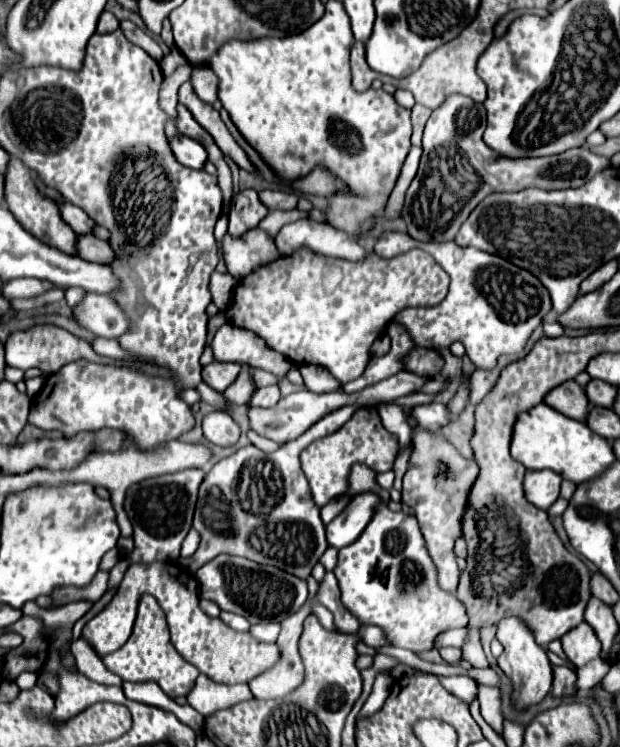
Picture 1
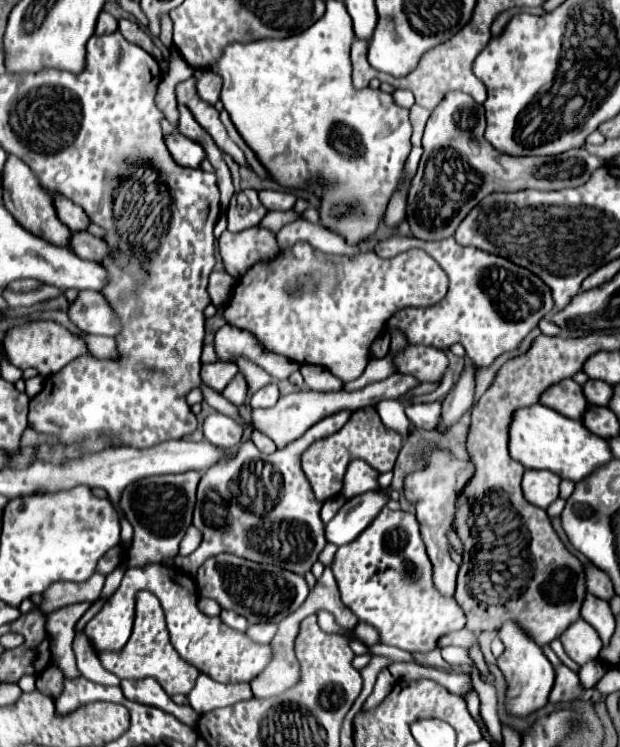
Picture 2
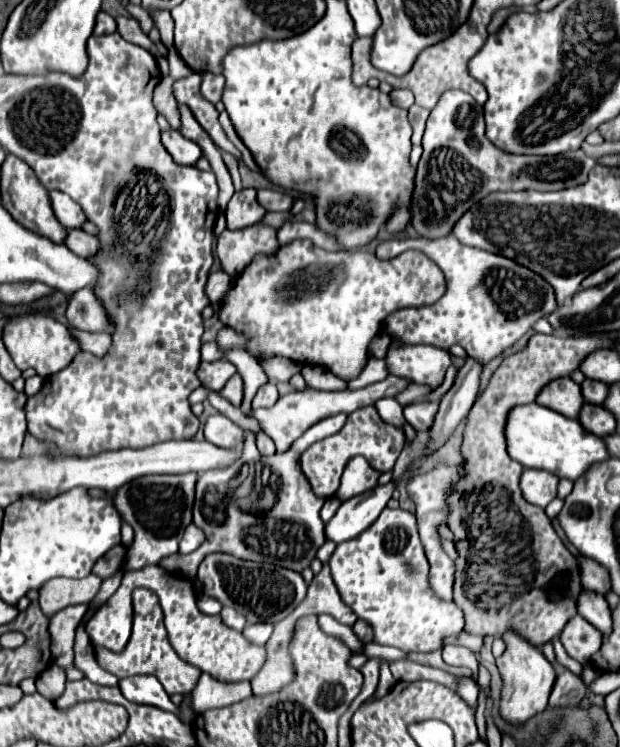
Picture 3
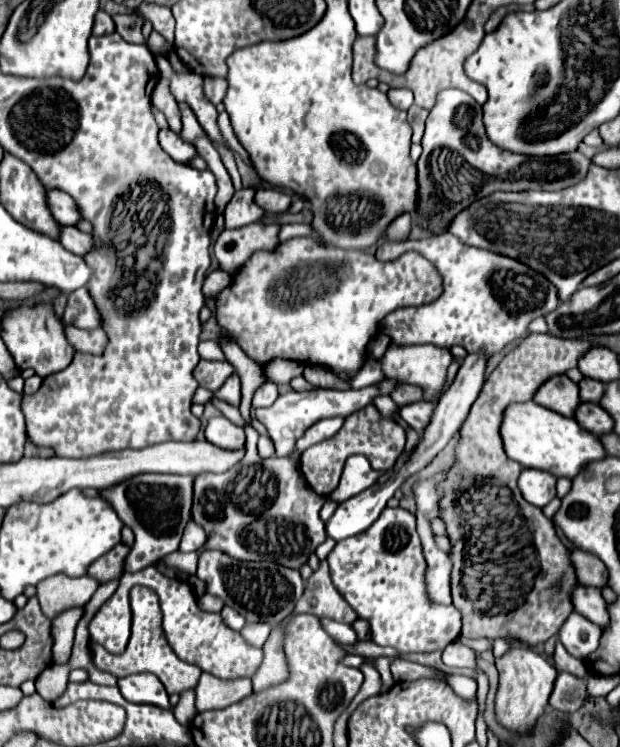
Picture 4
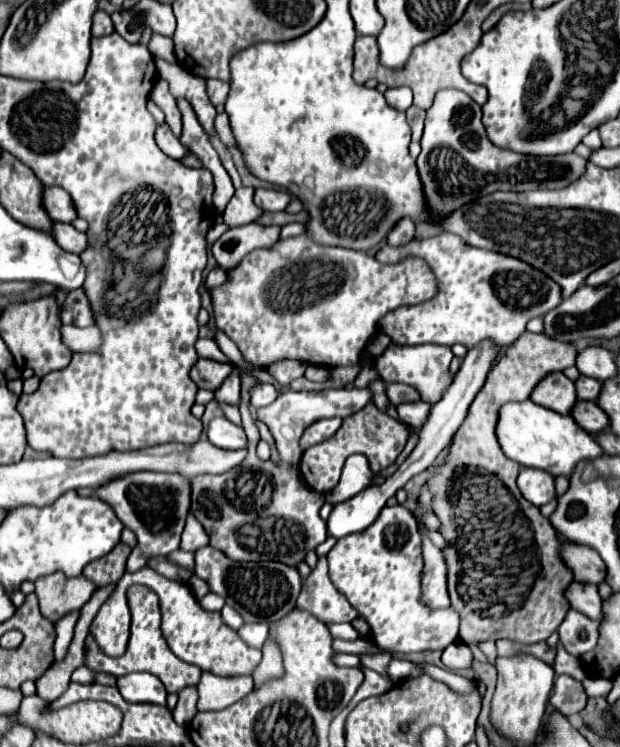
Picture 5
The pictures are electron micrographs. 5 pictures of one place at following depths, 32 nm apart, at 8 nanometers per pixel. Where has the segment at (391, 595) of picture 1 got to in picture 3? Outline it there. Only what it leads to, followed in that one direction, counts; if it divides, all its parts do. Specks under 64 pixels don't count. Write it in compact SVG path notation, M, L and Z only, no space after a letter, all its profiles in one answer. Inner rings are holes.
M384 508L368 530L340 544L330 558L330 570L342 600L354 610L354 614L360 620L368 622L374 628L374 636L378 644L394 646L404 652L432 652L442 648L442 640L446 636L456 634L464 628L464 614L460 612L460 608L456 608L454 602L440 600L432 592L428 584L430 564L428 558L424 556L424 546L418 536L416 516L402 508L398 510Z

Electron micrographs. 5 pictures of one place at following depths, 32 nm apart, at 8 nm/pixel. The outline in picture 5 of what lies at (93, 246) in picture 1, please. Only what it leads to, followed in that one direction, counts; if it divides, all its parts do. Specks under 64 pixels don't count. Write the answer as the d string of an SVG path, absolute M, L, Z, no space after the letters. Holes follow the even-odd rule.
M54 222L54 240L72 254L82 254L88 248L88 236L70 224Z

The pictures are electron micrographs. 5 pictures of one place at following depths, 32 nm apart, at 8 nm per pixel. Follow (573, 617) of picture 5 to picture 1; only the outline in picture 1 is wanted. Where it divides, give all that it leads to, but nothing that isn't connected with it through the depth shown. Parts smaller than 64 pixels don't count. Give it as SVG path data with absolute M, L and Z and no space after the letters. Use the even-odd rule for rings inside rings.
M582 622L580 626L576 626L568 634L564 634L560 638L560 642L562 642L562 648L564 648L568 660L576 668L586 666L600 654L600 642L598 642L594 630L586 622Z

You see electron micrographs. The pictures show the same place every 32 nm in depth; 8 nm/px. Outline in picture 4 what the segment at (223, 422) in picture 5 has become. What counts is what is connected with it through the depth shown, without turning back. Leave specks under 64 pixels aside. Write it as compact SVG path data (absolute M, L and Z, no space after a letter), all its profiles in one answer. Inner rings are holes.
M214 416L208 420L208 426L204 428L206 440L212 442L218 448L236 450L244 446L244 428L232 424L226 416Z

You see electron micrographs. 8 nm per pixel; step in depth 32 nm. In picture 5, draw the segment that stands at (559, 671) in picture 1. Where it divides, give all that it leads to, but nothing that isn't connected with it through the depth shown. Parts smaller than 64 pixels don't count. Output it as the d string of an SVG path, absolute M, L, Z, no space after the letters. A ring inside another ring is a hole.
M560 674L554 680L554 688L550 694L550 706L556 708L560 714L576 714L586 706L586 692L582 682L574 680L568 674Z

